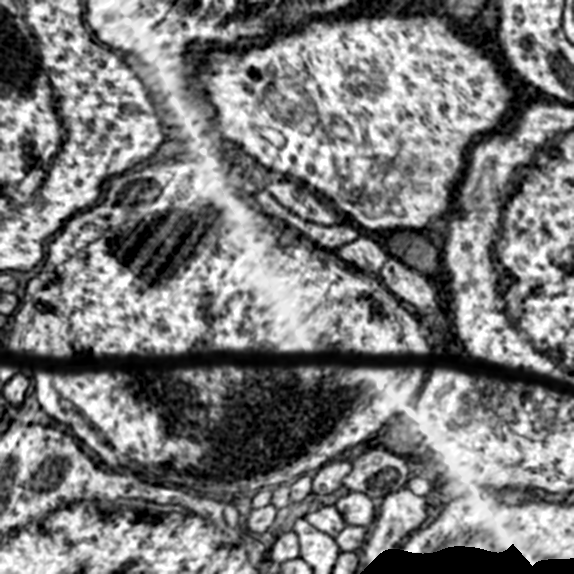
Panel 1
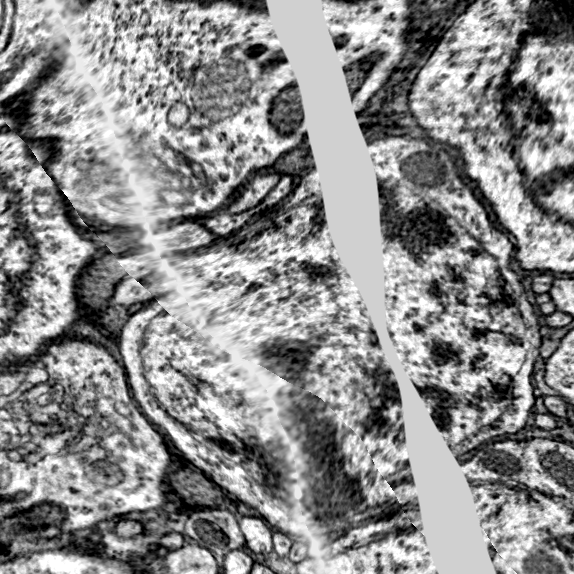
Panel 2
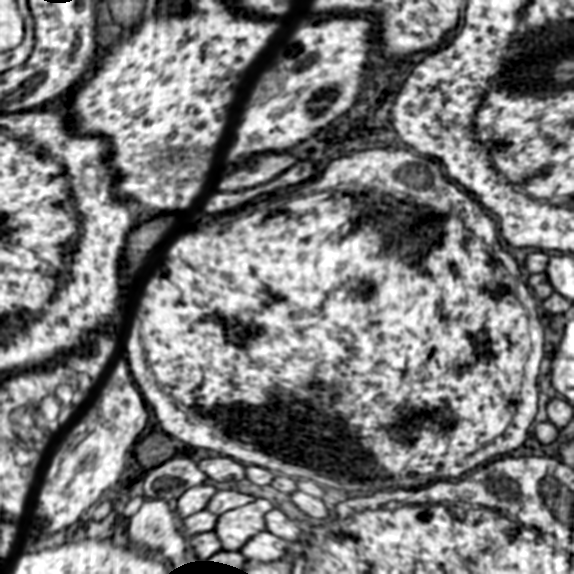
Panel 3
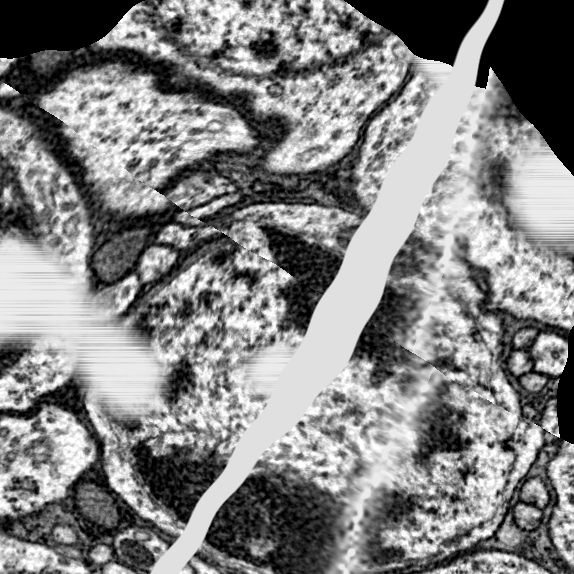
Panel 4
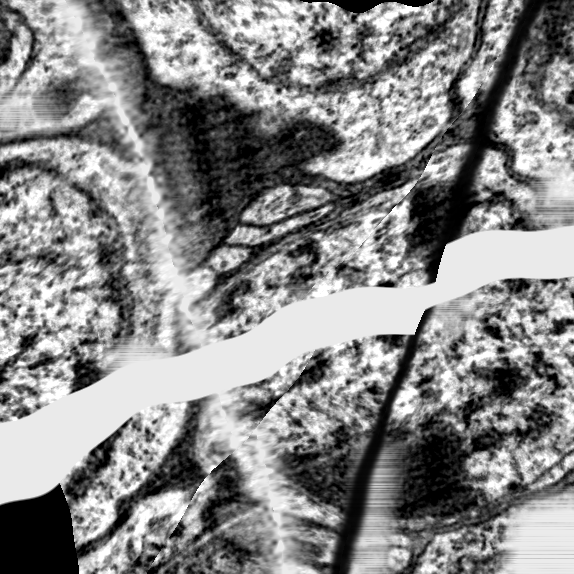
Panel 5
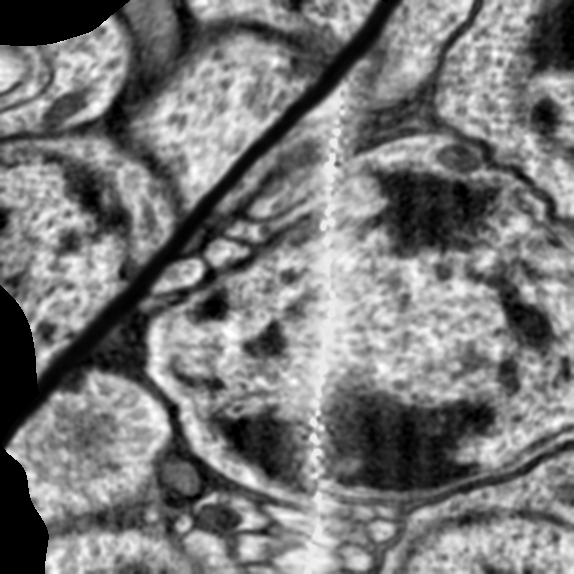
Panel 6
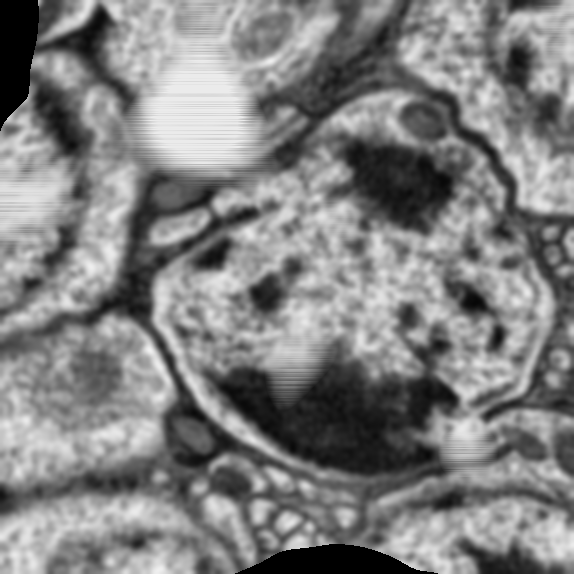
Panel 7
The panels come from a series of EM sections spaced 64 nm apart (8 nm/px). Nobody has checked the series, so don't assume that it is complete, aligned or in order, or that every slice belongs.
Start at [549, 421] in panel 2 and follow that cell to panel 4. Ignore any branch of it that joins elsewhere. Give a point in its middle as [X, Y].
[529, 517]

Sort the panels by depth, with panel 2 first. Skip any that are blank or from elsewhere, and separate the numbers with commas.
2, 3, 1, 7, 6, 4, 5

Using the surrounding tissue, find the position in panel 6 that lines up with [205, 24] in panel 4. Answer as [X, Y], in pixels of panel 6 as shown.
[323, 5]

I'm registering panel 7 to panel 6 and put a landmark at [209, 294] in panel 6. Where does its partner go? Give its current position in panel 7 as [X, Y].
[210, 243]

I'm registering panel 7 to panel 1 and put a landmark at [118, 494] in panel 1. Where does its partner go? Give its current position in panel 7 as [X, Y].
[475, 480]

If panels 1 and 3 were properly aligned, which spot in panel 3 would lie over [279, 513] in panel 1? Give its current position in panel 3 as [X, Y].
[294, 498]

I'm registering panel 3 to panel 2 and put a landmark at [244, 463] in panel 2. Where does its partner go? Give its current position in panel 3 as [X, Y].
[219, 422]

